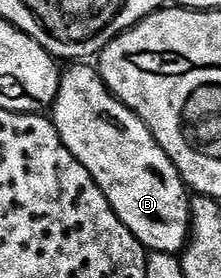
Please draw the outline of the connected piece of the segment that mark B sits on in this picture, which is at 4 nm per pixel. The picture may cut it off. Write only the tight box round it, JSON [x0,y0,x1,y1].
[49,63,191,254]

